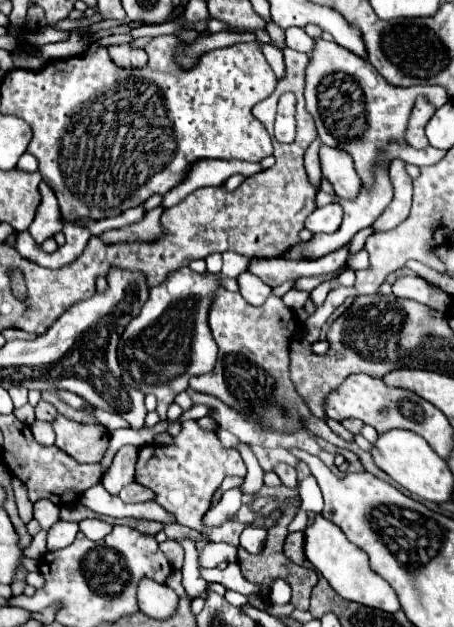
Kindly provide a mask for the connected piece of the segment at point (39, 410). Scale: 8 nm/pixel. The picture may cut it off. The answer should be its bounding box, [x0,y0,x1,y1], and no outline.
[35,400,57,422]

